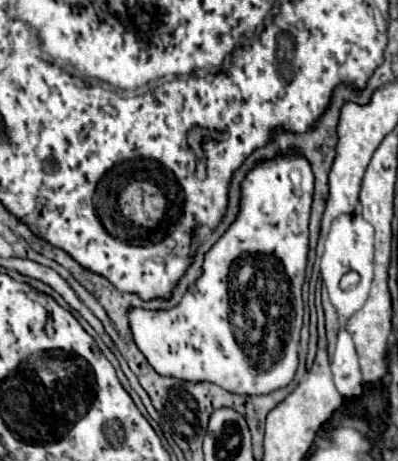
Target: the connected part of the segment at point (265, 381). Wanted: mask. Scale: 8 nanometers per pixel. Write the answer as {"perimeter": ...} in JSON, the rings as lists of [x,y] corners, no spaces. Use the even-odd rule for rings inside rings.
{"perimeter":[[[298,154],[256,164],[256,168],[250,170],[242,182],[242,202],[236,222],[206,254],[202,266],[204,274],[188,288],[182,302],[172,310],[130,310],[128,320],[134,342],[158,374],[186,382],[208,380],[224,390],[230,390],[232,394],[270,394],[292,382],[299,363],[298,345],[303,326],[302,286],[308,258],[312,192],[314,174],[310,164]],[[240,256],[252,256],[254,262],[262,256],[262,264],[268,264],[262,266],[266,284],[272,282],[272,288],[266,288],[266,302],[274,302],[276,294],[286,294],[284,310],[278,310],[278,318],[282,318],[282,326],[288,326],[288,338],[282,346],[282,356],[278,352],[274,366],[266,372],[254,370],[248,364],[242,347],[234,342],[234,334],[230,334],[230,294],[226,278],[230,274],[230,266]]]}

